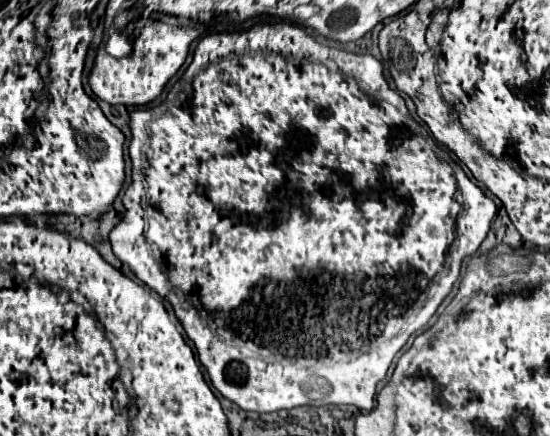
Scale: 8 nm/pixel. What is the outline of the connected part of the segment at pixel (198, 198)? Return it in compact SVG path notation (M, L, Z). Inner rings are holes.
M276 23L276 25L254 25L250 31L242 33L216 33L204 37L192 57L190 67L184 71L184 75L174 83L170 89L172 93L168 99L152 109L138 109L130 117L130 127L132 127L132 141L130 141L130 157L132 157L132 183L124 193L124 207L126 213L122 215L122 221L112 229L110 233L110 243L114 255L132 269L132 273L144 281L150 289L154 289L160 297L168 299L186 331L186 335L194 341L194 347L198 351L200 363L206 367L212 385L230 401L238 403L240 409L244 411L258 411L258 413L270 413L270 411L280 411L280 409L292 409L298 405L354 405L360 409L372 409L374 407L374 395L376 395L376 385L386 377L390 363L394 355L404 347L408 337L416 331L422 329L430 317L436 313L438 305L442 299L452 291L454 283L460 277L460 265L464 257L470 257L478 251L480 243L490 231L490 223L496 217L496 203L488 199L478 185L472 181L466 181L466 193L464 187L456 179L456 167L448 165L452 163L450 155L434 141L430 131L426 131L420 123L416 123L404 107L404 101L398 97L396 91L392 91L384 79L382 73L382 63L374 59L372 55L356 55L356 53L346 53L342 49L332 49L332 47L320 47L316 39L306 35L302 27L292 25L292 23Z

